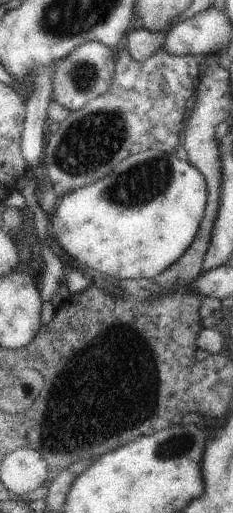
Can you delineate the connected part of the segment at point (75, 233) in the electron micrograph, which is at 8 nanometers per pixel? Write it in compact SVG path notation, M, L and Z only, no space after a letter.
M145 151L123 161L114 173L110 173L110 177L104 177L98 183L62 198L56 215L50 218L50 236L74 261L109 280L154 279L170 265L176 264L192 247L204 221L208 195L205 174L197 166L190 165L186 160L180 161L177 155Z

